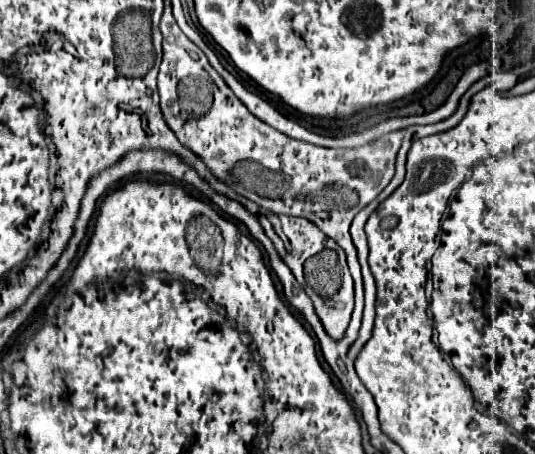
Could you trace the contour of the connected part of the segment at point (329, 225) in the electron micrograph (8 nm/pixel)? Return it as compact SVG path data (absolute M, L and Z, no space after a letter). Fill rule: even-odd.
M162 43L162 49L164 57L158 74L160 107L164 111L166 125L174 131L180 143L198 155L212 175L232 187L238 195L276 215L304 217L316 223L326 237L332 237L350 261L358 299L362 293L362 275L348 229L358 211L362 211L370 201L379 205L404 181L407 153L411 147L408 135L402 142L404 129L382 135L376 141L354 149L328 149L298 141L254 117L240 99L234 97L199 48L194 49L196 53L174 53L174 49L166 49ZM184 105L188 105L190 115L184 113ZM246 159L248 165L236 165Z

